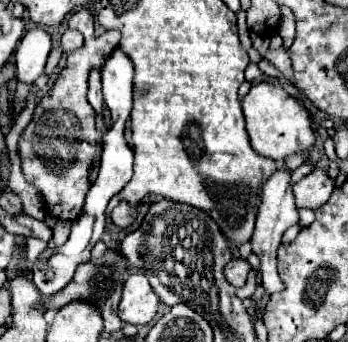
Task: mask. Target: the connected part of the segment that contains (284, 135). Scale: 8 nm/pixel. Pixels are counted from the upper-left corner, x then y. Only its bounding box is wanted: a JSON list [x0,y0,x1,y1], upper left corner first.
[241,84,315,160]

